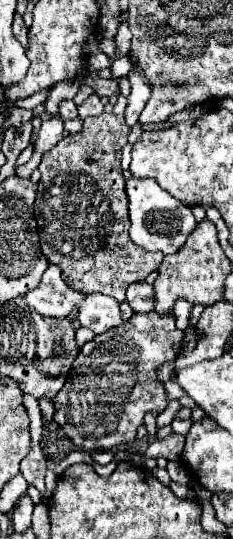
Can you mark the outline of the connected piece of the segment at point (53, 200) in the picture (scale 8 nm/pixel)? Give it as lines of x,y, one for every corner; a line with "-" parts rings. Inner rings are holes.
104,111
100,117
86,117
80,133
64,137
42,155
38,167
42,179
38,183
34,209
40,233
40,249
48,263
58,265
62,269
62,277
74,289
80,289
84,293
104,293
114,297
116,301
124,301
128,285
146,279
152,271
158,269
164,259
164,253
146,251
134,245
128,235
130,219
126,201
126,179
120,167
122,147
128,143
128,133
130,129
126,129
124,125
124,115

